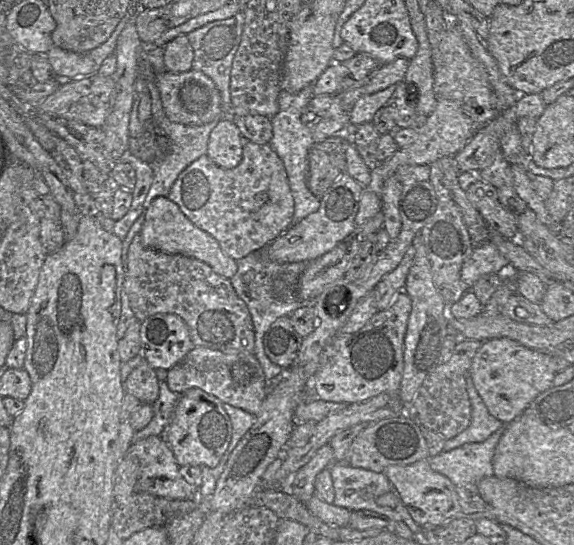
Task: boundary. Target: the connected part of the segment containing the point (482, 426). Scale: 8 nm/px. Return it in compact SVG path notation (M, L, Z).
M466 372L466 388L471 403L471 421L469 426L451 439L445 440L443 450L451 451L466 443L485 441L492 433L504 425L493 417L478 394L470 372Z

